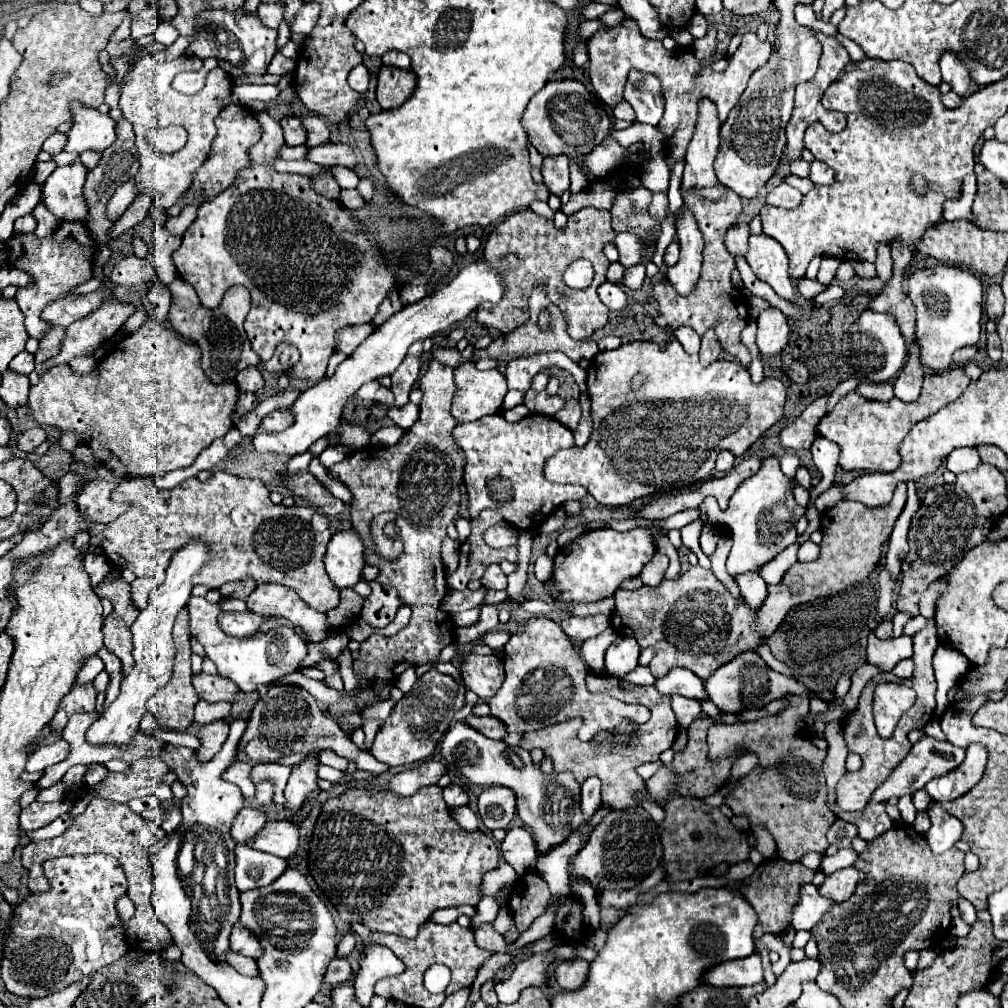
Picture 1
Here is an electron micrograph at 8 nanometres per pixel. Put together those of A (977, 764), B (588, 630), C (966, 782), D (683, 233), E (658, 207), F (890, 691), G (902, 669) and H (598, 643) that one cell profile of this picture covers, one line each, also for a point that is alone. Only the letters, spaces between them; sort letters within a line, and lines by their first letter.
A C
B
D
E
F
G
H

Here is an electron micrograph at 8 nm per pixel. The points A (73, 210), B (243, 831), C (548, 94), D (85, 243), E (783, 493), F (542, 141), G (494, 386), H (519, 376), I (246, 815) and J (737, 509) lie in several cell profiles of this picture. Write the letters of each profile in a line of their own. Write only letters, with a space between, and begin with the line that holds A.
A
B I
C F
D
E J
G
H

